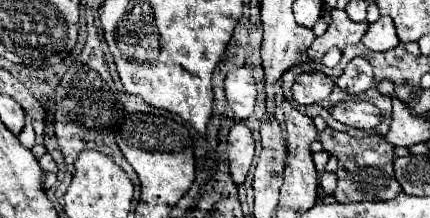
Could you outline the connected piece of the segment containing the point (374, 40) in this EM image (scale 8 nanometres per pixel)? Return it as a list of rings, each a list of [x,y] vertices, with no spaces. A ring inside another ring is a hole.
[[[380,17],[376,23],[372,23],[366,35],[362,37],[362,43],[372,51],[386,51],[386,49],[396,47],[400,41],[396,39],[396,29],[394,29],[392,19]]]

